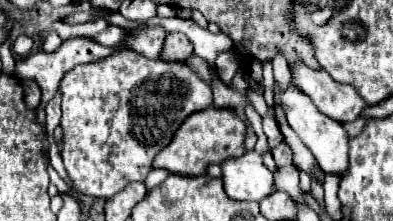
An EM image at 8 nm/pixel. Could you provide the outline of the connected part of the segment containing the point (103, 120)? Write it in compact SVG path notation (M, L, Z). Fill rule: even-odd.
M122 49L106 59L76 65L64 73L60 81L62 91L62 159L76 193L108 199L130 181L144 181L152 169L154 157L172 141L174 131L184 119L200 109L212 105L212 89L186 65L150 61L144 55Z

